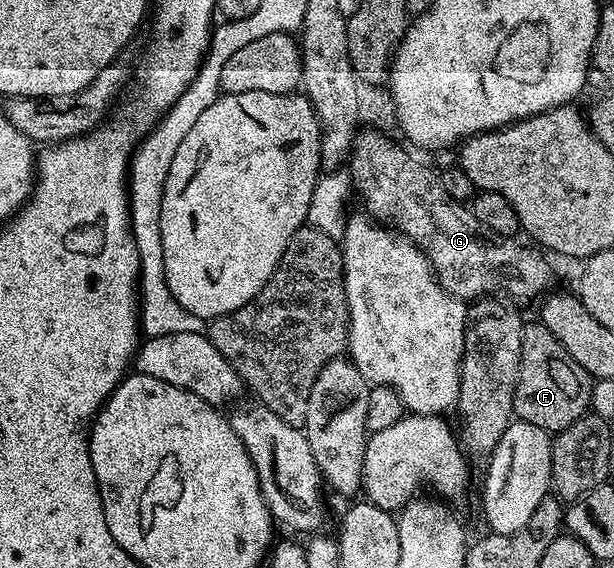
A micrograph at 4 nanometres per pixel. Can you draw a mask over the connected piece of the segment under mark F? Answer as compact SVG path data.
M540 323L523 324L522 358L518 382L514 388L514 417L532 423L545 433L557 435L564 432L576 419L586 416L591 408L590 396L595 382L590 373L564 351L560 339Z

